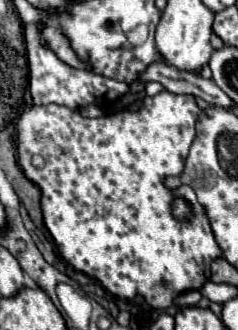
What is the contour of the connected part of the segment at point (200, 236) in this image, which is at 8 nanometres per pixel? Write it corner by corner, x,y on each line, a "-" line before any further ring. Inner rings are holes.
164,91
164,93
158,93
154,97
146,97
144,99
144,107
140,111
136,111
136,113
122,111
122,113
116,113
116,115
110,115
110,117
88,119
88,117
82,117
80,113
70,111
66,107
44,105
44,107
32,107
32,109
24,111
20,121
18,121
18,163
22,165
22,171
24,171
26,179
40,189
40,207
42,207
44,225
50,231
50,235
52,235
52,239
54,239
54,243
58,247
60,257
66,263
70,263
74,269
78,269
78,271
82,271
82,273
86,273
90,277
96,277
112,295
116,295
120,299
132,299
132,297
140,295
140,297
146,299
148,305
152,305
156,309
166,309
166,307
172,305
172,301
174,301
174,297
178,293
184,293
184,291
190,291
190,289
200,289
204,283
208,283
210,281
210,265
212,265
212,261
222,257
222,251
218,249
218,243
214,241
214,233
210,229
210,221
206,217
206,209
202,209
202,205
198,205
196,193
188,185
182,185
176,191
168,191
164,187
164,177
180,175
184,171
186,153
188,153
188,149
190,149
190,145
194,141
194,135
196,135
194,127
196,127
198,115
200,115
200,107
194,103
192,95
174,95
174,93
-
34,157
40,157
44,161
44,165
36,167
34,165
-
172,195
180,195
180,197
190,201
190,205
194,209
194,219
192,221
180,223
180,221
176,221
170,215
168,203
170,203

